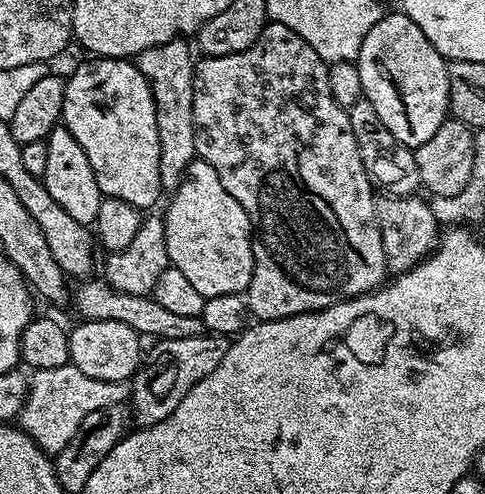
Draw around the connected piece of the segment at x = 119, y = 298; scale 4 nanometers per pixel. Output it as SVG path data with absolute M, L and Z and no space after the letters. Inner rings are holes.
M85 280L75 290L75 302L77 298L77 310L80 317L85 320L119 320L142 336L150 334L153 340L166 338L167 340L183 340L184 338L199 338L206 333L205 325L201 318L195 316L179 316L163 308L152 296L131 296L127 292L119 292L111 288L104 280Z

